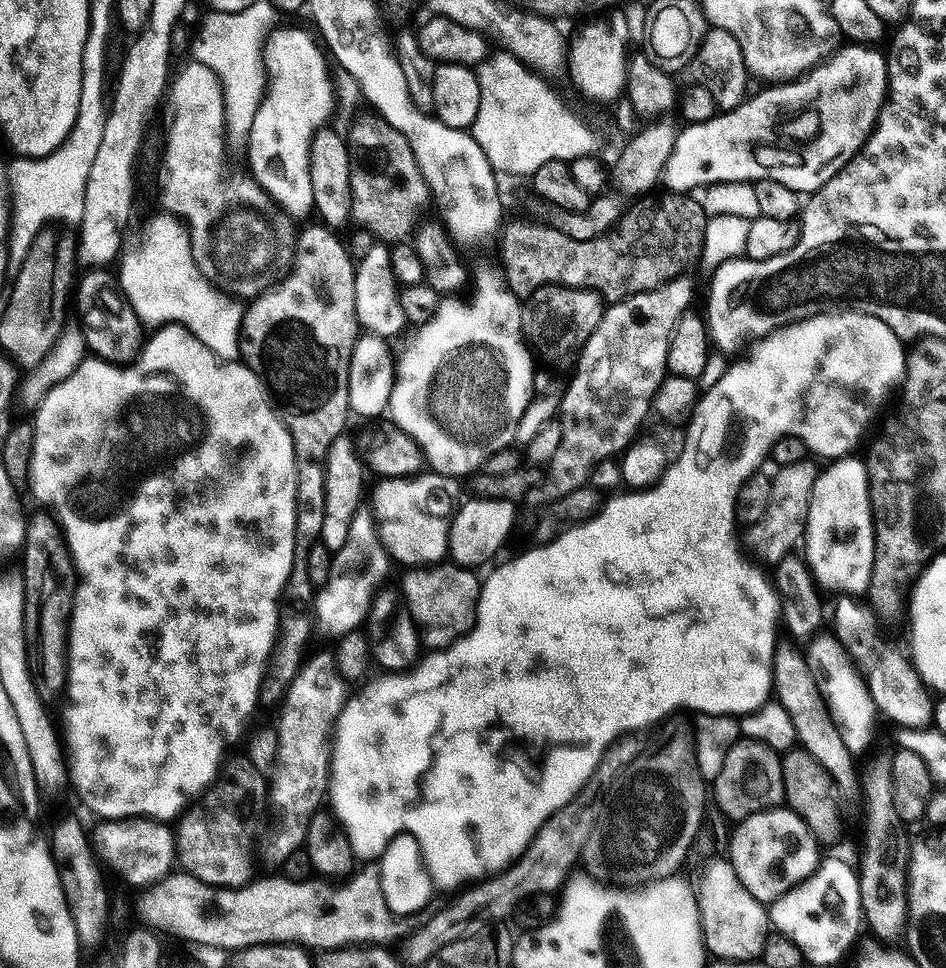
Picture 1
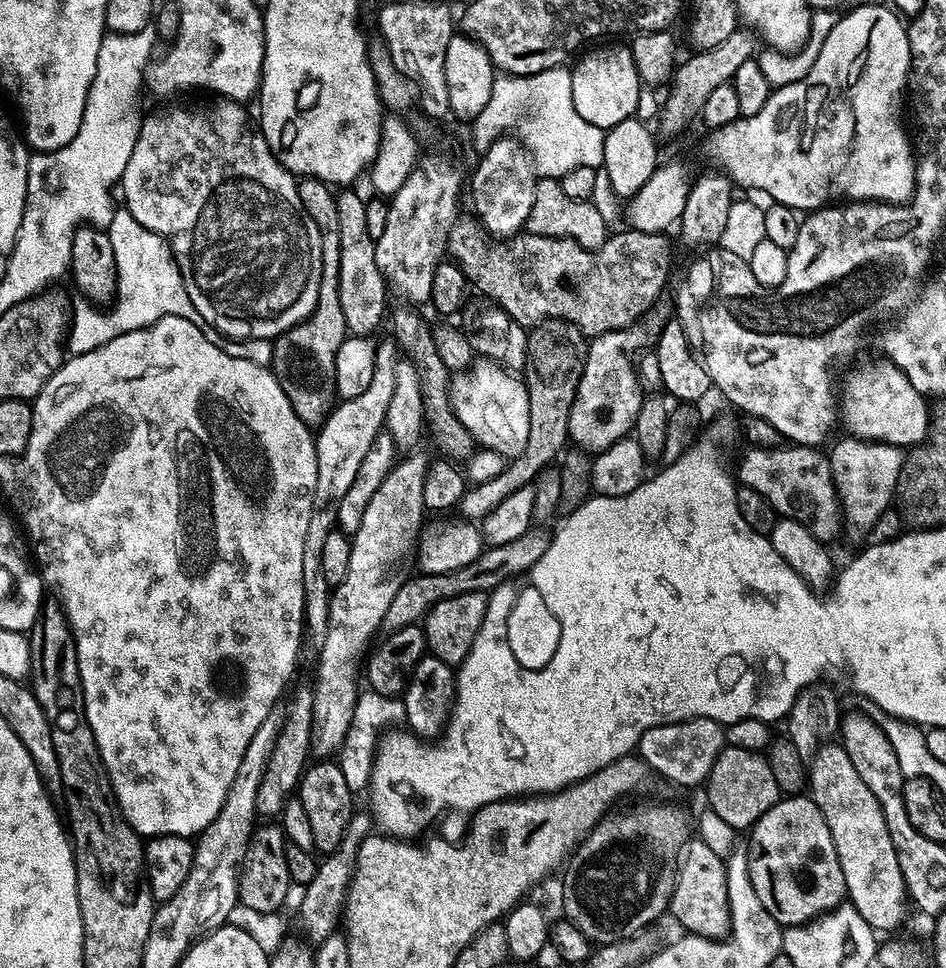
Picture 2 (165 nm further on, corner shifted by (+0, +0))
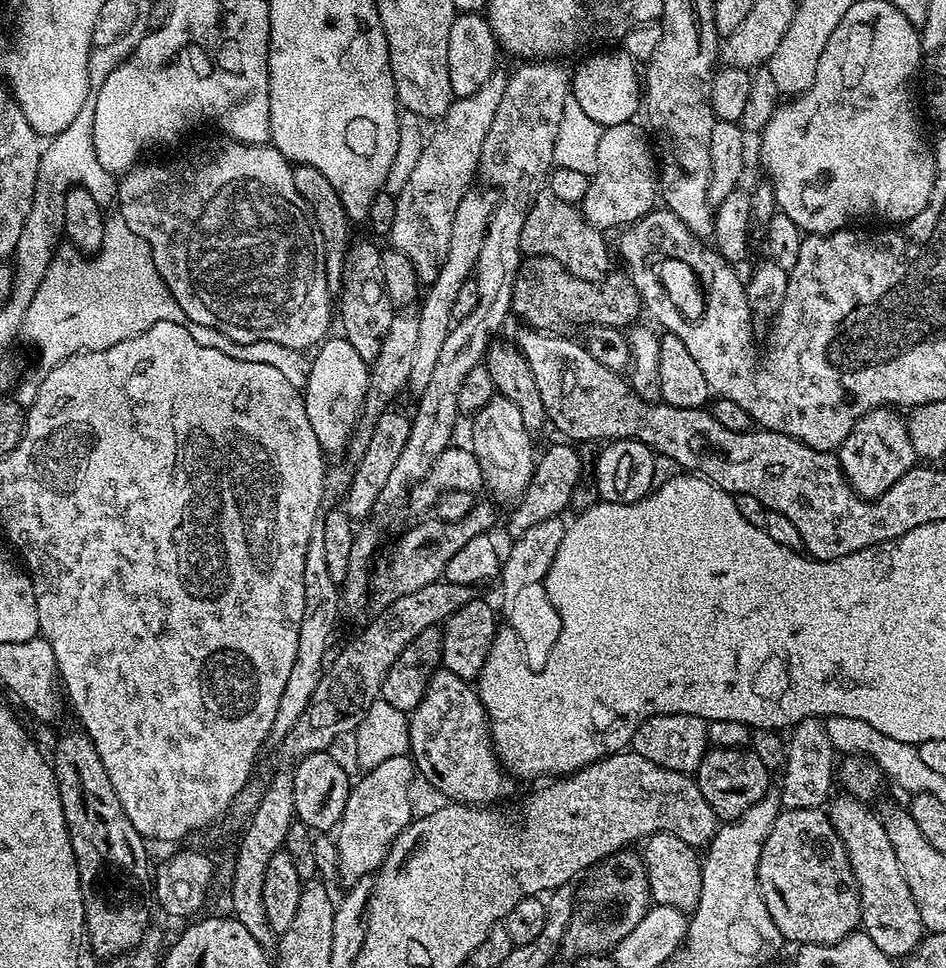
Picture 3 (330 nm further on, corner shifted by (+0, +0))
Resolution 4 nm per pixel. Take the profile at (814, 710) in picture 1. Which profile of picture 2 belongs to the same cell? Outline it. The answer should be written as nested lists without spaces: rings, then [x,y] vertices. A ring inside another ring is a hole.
[[[843,743],[820,745],[810,760],[807,787],[818,810],[822,810],[822,818],[826,818],[826,826],[830,826],[830,838],[834,838],[838,862],[842,862],[842,878],[846,878],[847,899],[877,933],[898,927],[904,920],[904,902],[906,904],[898,854],[894,842],[890,842],[882,806],[878,806],[878,798],[870,794],[870,786],[866,786],[858,770],[854,770],[854,762],[850,762]]]

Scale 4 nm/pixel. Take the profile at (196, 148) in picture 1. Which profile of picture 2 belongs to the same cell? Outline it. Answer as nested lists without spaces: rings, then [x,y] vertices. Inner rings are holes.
[[[212,98],[209,104],[176,104],[173,108],[164,108],[153,116],[145,115],[140,122],[138,138],[134,142],[134,154],[130,154],[130,162],[126,162],[124,176],[118,181],[124,187],[123,207],[142,226],[151,232],[163,236],[172,246],[172,252],[182,265],[182,271],[188,284],[190,302],[198,309],[198,314],[208,316],[212,324],[220,324],[224,332],[232,332],[236,336],[260,336],[265,342],[300,324],[316,308],[320,293],[319,279],[314,278],[318,272],[321,234],[314,218],[306,210],[302,198],[298,198],[297,177],[286,171],[278,162],[278,158],[270,150],[266,138],[255,123],[248,121],[248,112],[239,100]]]

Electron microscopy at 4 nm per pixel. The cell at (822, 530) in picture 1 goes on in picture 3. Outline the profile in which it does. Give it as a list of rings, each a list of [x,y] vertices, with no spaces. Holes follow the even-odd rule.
[[[892,406],[871,408],[862,418],[856,420],[850,434],[838,449],[840,465],[852,489],[866,500],[886,494],[902,474],[909,472],[917,463],[918,457],[908,433],[907,419],[899,416]]]

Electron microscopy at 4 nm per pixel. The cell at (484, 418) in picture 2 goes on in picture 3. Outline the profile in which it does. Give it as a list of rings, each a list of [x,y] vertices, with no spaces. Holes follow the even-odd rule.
[[[496,394],[487,405],[474,416],[472,424],[472,444],[470,451],[480,459],[484,469],[487,491],[497,496],[495,499],[519,501],[532,481],[534,455],[532,456],[533,433],[526,430],[522,422],[522,410],[505,396]]]

